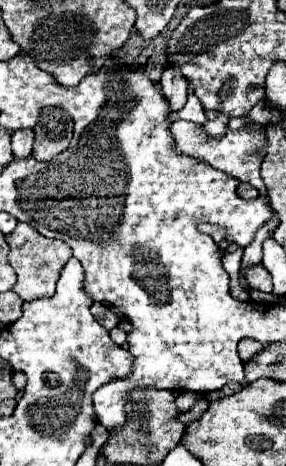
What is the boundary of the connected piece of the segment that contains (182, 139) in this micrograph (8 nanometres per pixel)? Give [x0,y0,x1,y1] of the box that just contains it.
[170,121,266,195]

